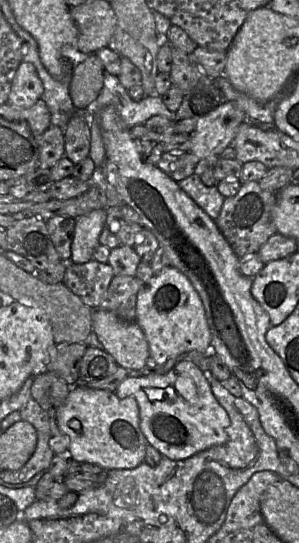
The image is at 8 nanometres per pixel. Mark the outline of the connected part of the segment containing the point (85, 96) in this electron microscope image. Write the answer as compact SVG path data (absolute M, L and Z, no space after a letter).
M93 53L74 67L70 83L70 96L76 110L84 109L99 96L104 85L105 69Z

